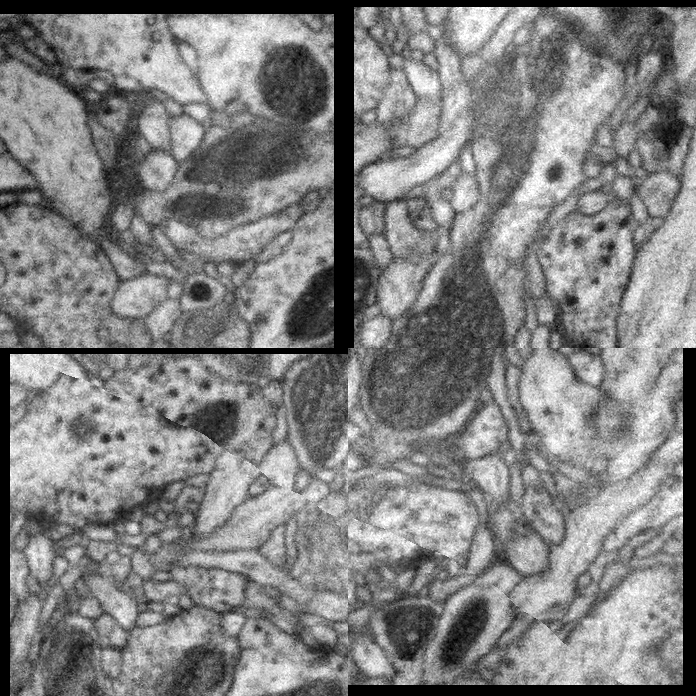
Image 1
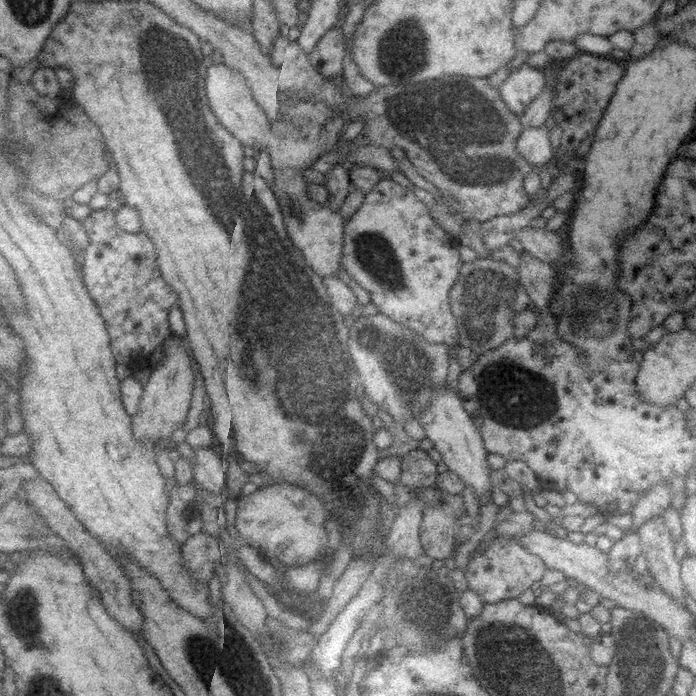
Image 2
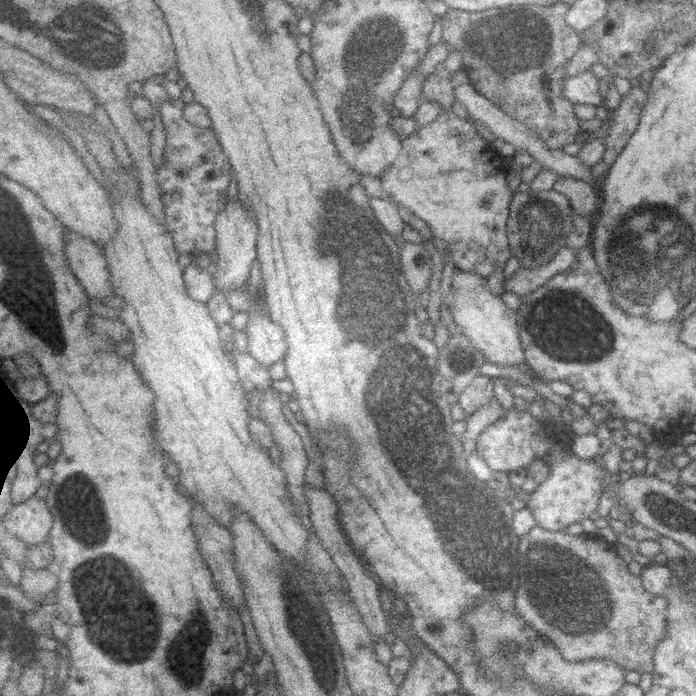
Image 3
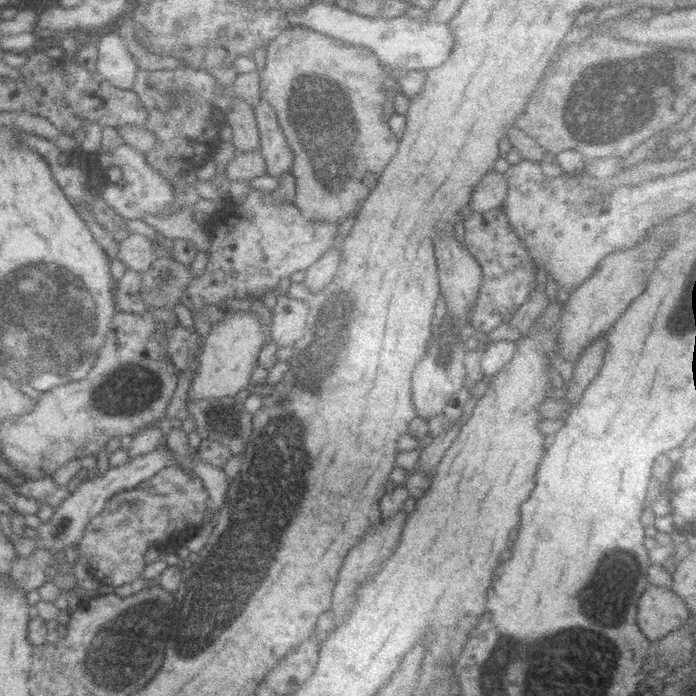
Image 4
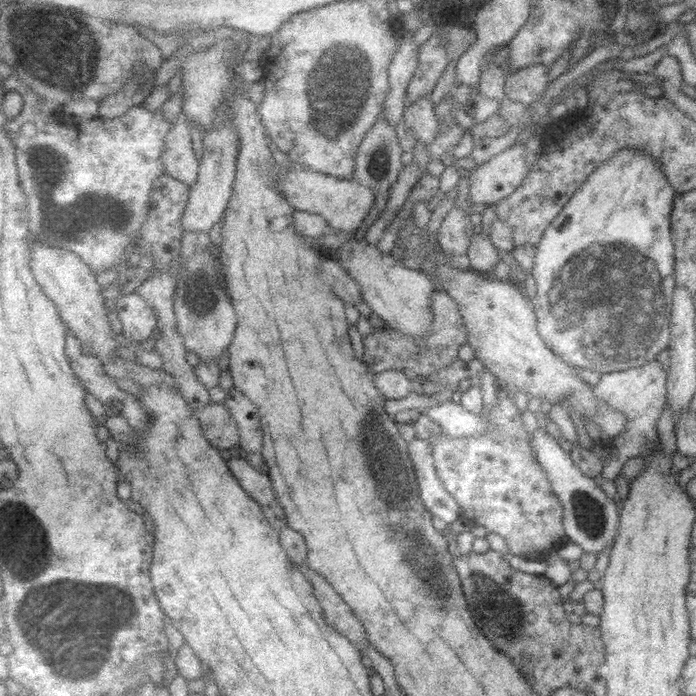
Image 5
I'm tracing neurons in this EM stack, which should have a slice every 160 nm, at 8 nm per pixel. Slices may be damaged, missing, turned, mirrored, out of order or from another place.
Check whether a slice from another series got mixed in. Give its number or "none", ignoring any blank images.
none

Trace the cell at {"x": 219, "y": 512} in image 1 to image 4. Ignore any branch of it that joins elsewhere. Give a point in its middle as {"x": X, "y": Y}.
{"x": 225, "y": 364}

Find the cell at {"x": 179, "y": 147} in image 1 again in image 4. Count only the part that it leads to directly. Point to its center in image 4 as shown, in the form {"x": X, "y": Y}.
{"x": 115, "y": 64}

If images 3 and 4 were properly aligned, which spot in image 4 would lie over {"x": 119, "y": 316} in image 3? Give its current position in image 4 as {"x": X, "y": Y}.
{"x": 573, "y": 386}

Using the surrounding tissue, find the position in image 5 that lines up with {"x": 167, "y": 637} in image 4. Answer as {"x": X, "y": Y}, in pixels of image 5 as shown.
{"x": 468, "y": 607}

